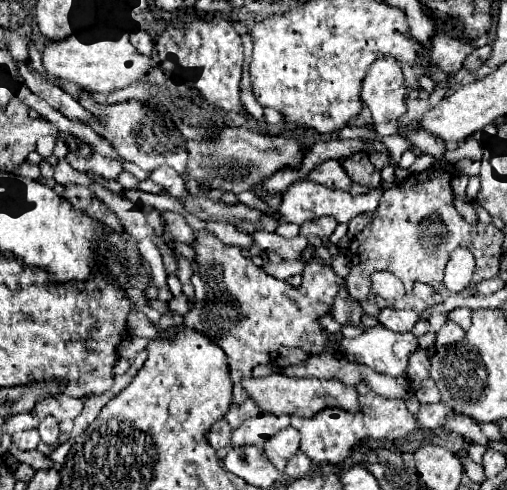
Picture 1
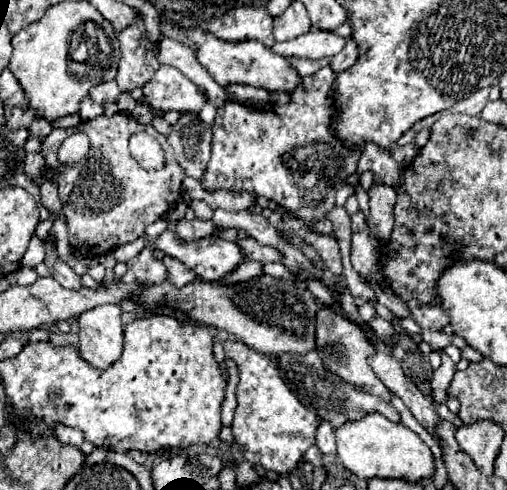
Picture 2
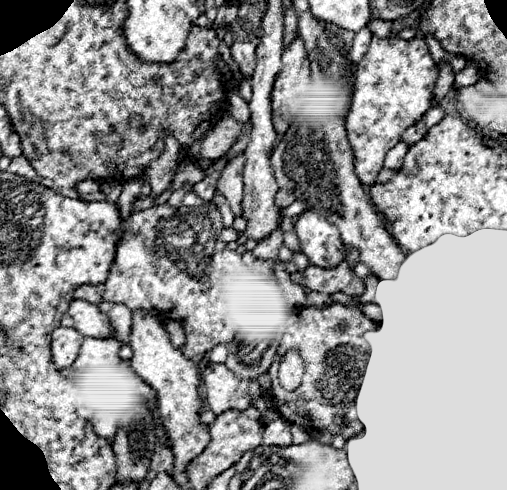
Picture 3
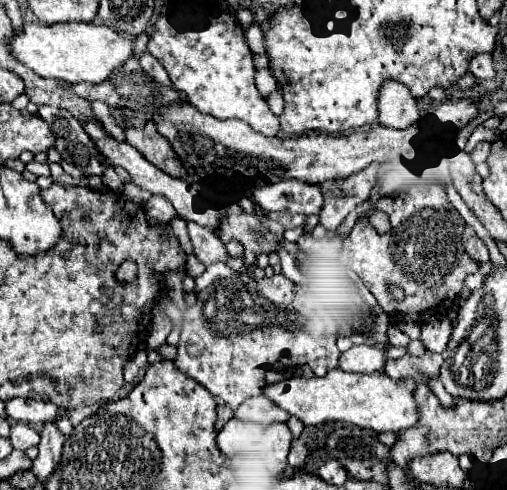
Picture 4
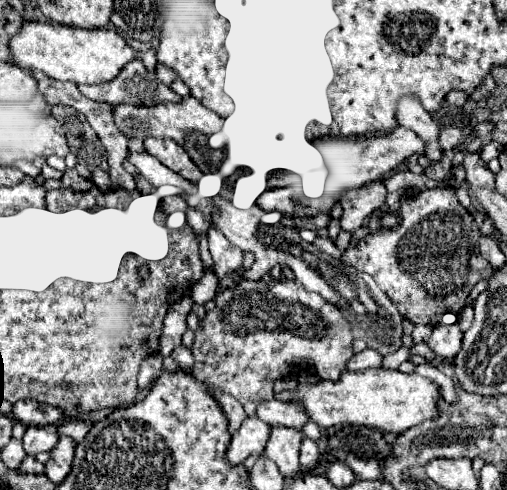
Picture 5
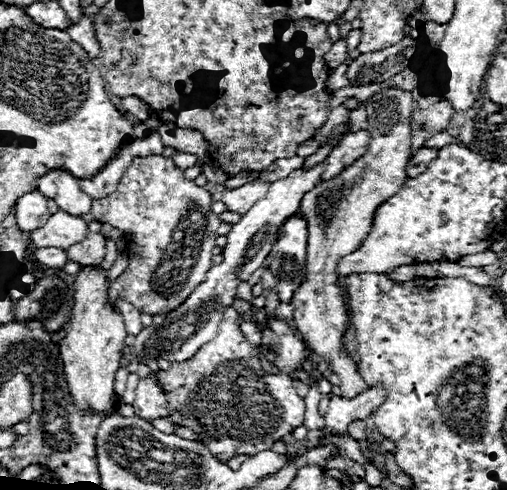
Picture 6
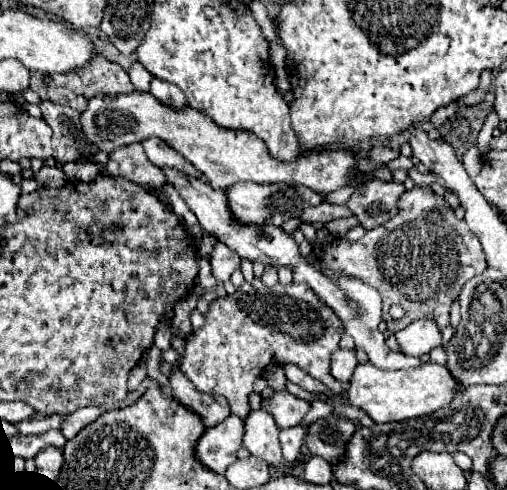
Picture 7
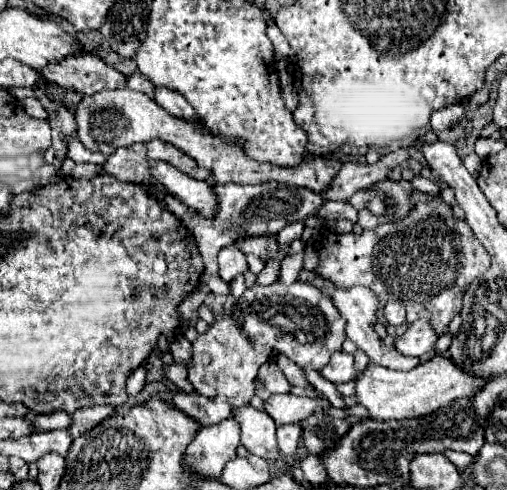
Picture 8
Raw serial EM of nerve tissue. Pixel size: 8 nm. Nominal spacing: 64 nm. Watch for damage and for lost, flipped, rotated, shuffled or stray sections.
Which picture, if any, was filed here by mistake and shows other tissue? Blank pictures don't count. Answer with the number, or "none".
none

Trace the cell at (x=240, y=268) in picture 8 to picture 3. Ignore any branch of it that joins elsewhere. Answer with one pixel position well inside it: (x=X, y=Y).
(x=230, y=183)

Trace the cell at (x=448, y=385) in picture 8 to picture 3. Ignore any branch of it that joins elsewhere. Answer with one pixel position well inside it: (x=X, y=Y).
(x=173, y=378)

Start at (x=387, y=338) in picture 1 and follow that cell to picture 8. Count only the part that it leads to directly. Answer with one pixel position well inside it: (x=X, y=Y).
(x=341, y=370)

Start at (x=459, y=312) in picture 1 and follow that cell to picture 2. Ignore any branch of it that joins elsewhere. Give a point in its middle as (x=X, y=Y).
(x=89, y=109)

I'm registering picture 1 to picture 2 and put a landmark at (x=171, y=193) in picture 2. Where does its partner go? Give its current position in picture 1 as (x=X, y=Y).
(x=355, y=253)

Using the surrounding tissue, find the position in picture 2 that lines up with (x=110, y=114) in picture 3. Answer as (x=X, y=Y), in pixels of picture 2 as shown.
(x=453, y=203)

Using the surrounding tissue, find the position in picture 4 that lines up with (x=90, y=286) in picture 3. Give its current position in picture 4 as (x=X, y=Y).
(x=216, y=417)

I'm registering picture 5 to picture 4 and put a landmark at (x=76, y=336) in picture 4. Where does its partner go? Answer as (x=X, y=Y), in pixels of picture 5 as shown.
(x=89, y=339)

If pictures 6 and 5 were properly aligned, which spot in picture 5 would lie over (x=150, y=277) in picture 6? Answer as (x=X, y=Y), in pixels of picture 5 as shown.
(x=314, y=344)

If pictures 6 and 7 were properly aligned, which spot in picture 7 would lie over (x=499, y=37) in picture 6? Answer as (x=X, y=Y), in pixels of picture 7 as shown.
(x=37, y=16)

